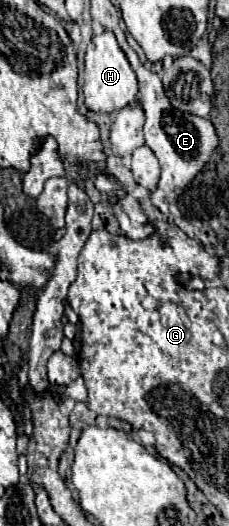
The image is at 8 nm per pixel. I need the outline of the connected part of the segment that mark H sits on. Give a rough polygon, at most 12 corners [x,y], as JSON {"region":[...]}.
{"region":[[109,31],[87,47],[87,109],[115,113],[139,97]]}

